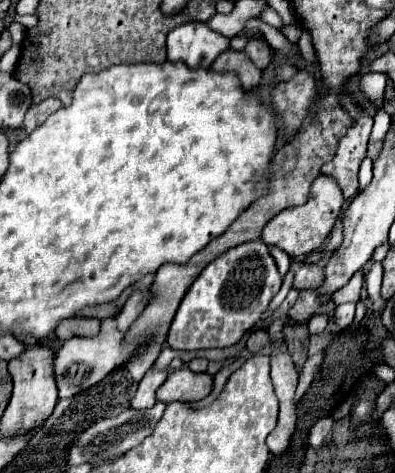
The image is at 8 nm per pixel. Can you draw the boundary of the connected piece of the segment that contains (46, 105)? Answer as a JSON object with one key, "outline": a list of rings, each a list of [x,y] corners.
{"outline":[[[55,97],[45,99],[45,101],[37,103],[37,105],[31,105],[29,111],[27,111],[27,115],[25,115],[23,129],[25,129],[27,133],[35,131],[35,129],[37,129],[39,125],[43,125],[43,123],[47,121],[47,117],[49,117],[51,113],[55,113],[59,107],[61,107],[61,101],[55,99]]]}

